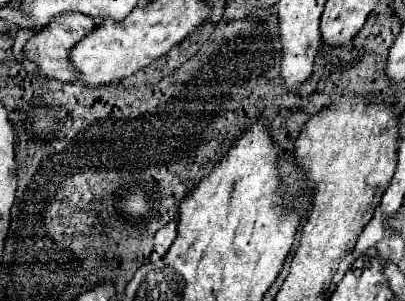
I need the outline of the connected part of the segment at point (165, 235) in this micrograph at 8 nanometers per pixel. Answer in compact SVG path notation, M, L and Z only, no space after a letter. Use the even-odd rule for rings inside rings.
M176 220L168 222L168 224L156 234L156 248L154 248L156 254L158 254L158 256L164 256L164 254L168 252L168 248L172 246L174 238L176 238Z

